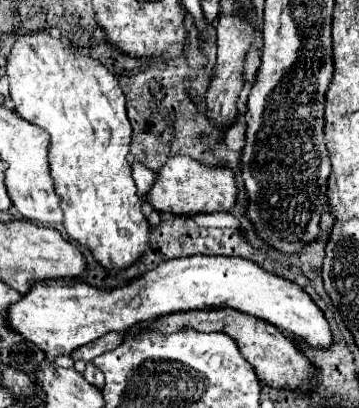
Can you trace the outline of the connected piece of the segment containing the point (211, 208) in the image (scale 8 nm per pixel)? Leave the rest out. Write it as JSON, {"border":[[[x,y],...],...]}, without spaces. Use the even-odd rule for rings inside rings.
{"border":[[[170,157],[166,165],[158,171],[158,177],[146,195],[146,201],[158,213],[170,215],[192,215],[192,213],[214,213],[214,211],[230,211],[236,201],[234,173],[230,169],[210,169],[194,161],[192,157]]]}

